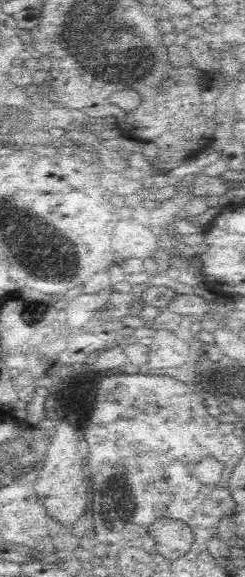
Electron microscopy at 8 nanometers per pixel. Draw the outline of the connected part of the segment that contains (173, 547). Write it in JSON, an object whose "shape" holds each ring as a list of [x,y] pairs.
{"shape":[[[158,519],[150,527],[150,535],[156,539],[158,553],[172,561],[184,557],[194,543],[194,534],[190,526],[177,519]]]}

